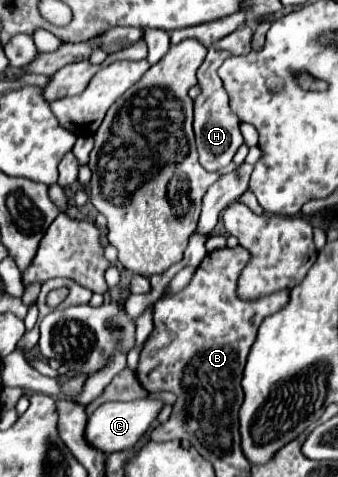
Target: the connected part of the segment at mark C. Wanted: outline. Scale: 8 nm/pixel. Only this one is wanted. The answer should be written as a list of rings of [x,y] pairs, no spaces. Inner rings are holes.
[[[148,398],[132,400],[132,402],[106,402],[106,404],[98,406],[88,416],[88,420],[86,420],[86,442],[104,454],[130,450],[130,448],[134,448],[136,440],[140,440],[140,436],[156,420],[160,408],[162,408],[162,402],[148,400]]]

